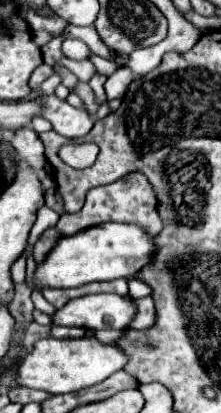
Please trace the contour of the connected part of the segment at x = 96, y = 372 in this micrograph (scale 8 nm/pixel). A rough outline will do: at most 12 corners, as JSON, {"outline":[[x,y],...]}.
{"outline":[[96,336],[46,338],[16,366],[20,386],[68,394],[128,364]]}

